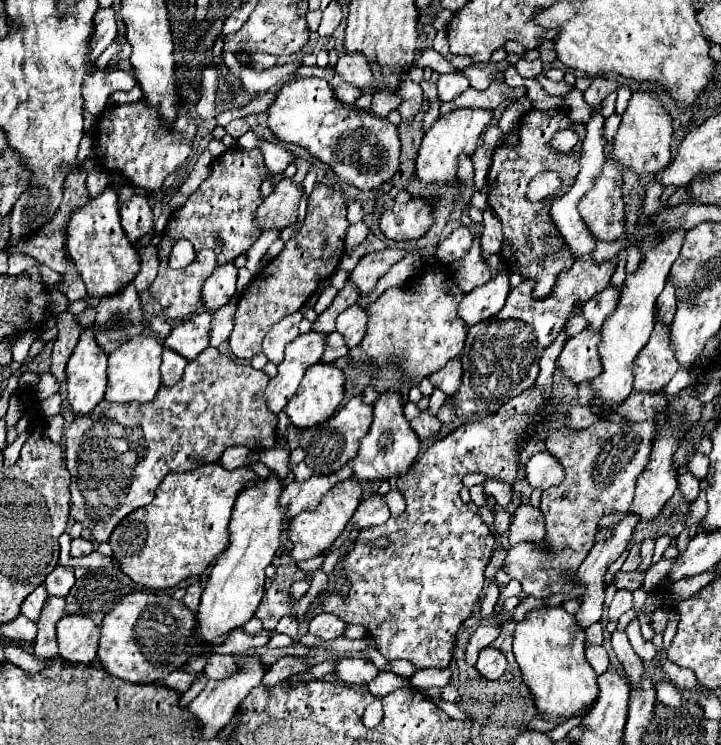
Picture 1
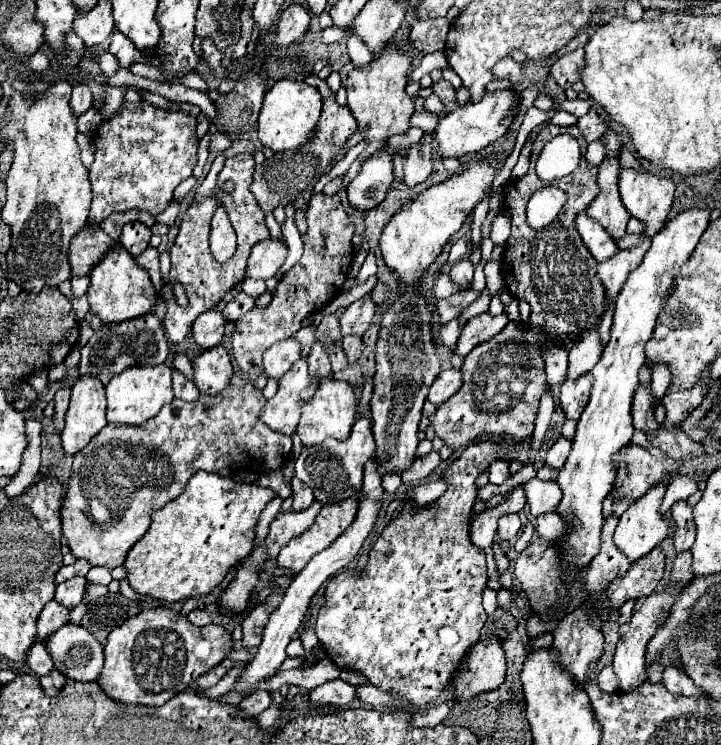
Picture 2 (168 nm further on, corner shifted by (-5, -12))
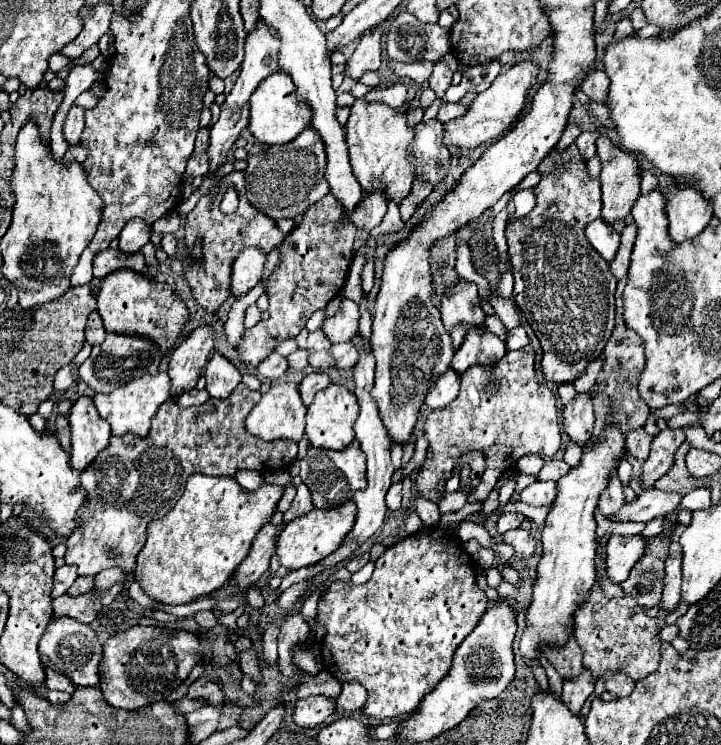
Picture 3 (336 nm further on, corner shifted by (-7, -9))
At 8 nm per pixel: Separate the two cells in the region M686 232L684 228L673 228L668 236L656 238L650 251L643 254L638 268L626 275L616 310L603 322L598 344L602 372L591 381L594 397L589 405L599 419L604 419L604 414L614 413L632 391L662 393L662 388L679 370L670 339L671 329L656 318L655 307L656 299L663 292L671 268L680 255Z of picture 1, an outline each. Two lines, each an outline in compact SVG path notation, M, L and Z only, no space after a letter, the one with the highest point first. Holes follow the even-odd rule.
M673 228L666 237L656 238L655 244L646 252L638 268L627 274L616 302L616 310L603 322L598 354L602 372L591 381L594 397L589 409L604 419L604 414L612 414L622 401L633 391L633 363L639 352L646 346L655 325L656 299L664 290L671 268L680 255L686 234L684 228Z
M656 318L648 343L642 348L633 363L633 391L662 393L662 388L672 380L672 377L679 370L677 357L674 357L670 334L671 329Z

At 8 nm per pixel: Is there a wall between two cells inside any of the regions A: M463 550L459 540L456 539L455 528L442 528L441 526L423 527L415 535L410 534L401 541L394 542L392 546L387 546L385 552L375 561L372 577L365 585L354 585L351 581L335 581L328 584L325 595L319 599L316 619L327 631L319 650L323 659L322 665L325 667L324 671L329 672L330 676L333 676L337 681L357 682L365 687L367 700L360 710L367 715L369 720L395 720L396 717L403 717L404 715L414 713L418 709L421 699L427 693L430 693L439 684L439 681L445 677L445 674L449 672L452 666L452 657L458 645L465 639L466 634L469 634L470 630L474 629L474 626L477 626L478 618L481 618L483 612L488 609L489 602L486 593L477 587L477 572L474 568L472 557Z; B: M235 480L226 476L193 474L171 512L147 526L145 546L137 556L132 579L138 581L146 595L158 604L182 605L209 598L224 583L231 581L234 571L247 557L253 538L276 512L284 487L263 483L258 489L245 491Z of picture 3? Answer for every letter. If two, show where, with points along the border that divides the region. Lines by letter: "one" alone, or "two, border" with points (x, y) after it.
A: one
B: one

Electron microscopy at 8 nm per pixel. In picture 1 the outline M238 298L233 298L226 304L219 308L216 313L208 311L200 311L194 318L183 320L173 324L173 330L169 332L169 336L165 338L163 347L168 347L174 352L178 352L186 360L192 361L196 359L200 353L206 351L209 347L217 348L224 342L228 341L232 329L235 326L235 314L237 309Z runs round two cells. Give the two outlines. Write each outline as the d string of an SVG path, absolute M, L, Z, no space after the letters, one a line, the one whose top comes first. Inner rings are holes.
M238 298L231 299L228 304L219 308L213 316L213 320L211 321L211 347L218 349L222 342L228 341L235 326L237 301Z
M200 311L194 318L173 324L173 330L165 338L163 347L178 352L186 360L196 359L210 345L211 321L215 313Z

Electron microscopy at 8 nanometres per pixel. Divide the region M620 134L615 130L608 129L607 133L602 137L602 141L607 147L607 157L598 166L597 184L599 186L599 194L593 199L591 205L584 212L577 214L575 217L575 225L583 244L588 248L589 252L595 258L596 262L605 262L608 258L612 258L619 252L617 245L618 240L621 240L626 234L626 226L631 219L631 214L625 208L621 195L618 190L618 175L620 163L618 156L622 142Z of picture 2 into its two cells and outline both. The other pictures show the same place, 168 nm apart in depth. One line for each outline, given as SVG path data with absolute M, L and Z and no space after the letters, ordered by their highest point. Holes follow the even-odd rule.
M608 129L607 133L602 137L608 155L598 166L597 184L599 194L584 211L584 214L587 214L596 223L601 224L604 230L607 231L607 235L616 241L625 236L626 226L632 217L625 208L618 190L620 170L618 156L622 147L619 137L620 134L612 129Z
M581 212L575 217L575 225L583 244L595 258L596 262L605 262L619 252L616 240L607 235L601 224Z

